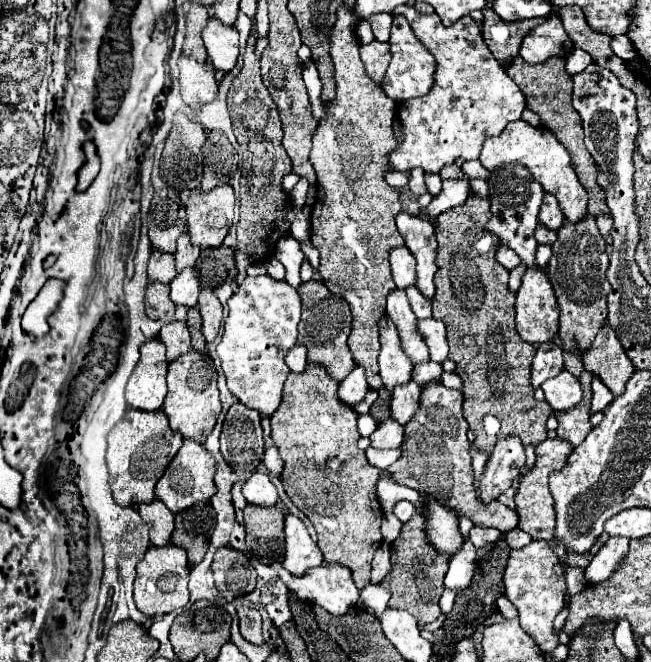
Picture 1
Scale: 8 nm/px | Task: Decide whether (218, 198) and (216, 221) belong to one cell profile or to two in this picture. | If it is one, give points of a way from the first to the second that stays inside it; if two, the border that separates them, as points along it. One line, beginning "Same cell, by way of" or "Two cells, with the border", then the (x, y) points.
Same cell, by way of (218, 221)

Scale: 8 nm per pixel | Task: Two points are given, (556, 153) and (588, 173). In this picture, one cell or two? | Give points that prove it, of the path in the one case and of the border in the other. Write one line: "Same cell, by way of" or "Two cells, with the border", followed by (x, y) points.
Two cells, with the border (548, 127), (570, 153), (572, 166), (578, 175), (578, 180), (588, 191), (588, 201)

